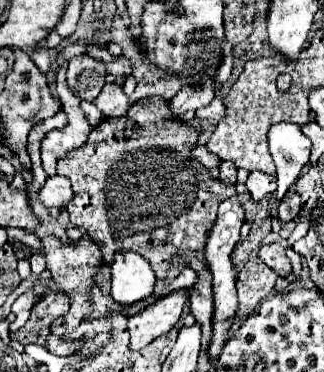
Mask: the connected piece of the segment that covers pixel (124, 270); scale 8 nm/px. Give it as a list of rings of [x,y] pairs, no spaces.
[[[121,251],[111,265],[111,297],[119,305],[133,305],[149,297],[155,287],[155,275],[151,265],[137,253]]]

